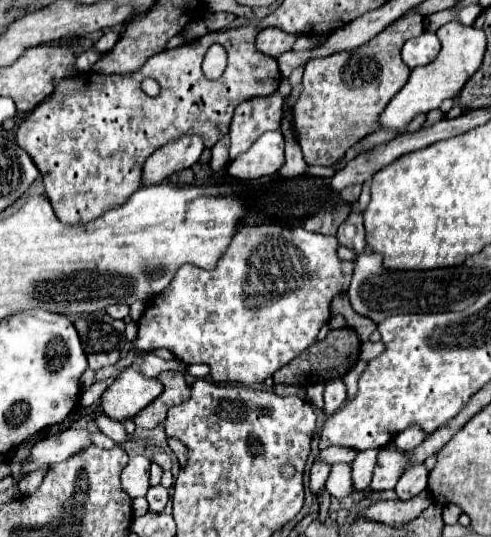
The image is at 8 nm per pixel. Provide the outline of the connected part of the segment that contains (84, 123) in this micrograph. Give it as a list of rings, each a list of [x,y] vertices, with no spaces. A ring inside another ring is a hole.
[[[264,21],[250,23],[238,29],[209,32],[200,39],[154,55],[144,63],[142,69],[130,75],[102,75],[96,71],[88,71],[60,81],[52,97],[44,99],[22,121],[16,133],[16,141],[22,145],[22,149],[28,151],[38,171],[42,173],[46,195],[52,203],[56,217],[66,225],[88,223],[108,209],[124,205],[128,195],[136,193],[136,189],[142,187],[142,165],[156,149],[186,133],[202,135],[206,147],[212,147],[222,137],[222,127],[224,133],[228,131],[234,109],[240,103],[252,97],[274,93],[280,85],[282,75],[276,59],[256,51],[255,39],[262,27]],[[212,43],[220,43],[228,51],[228,67],[218,81],[208,81],[202,73],[202,57]],[[146,77],[152,77],[160,83],[158,97],[148,97],[142,91],[140,83]]]

